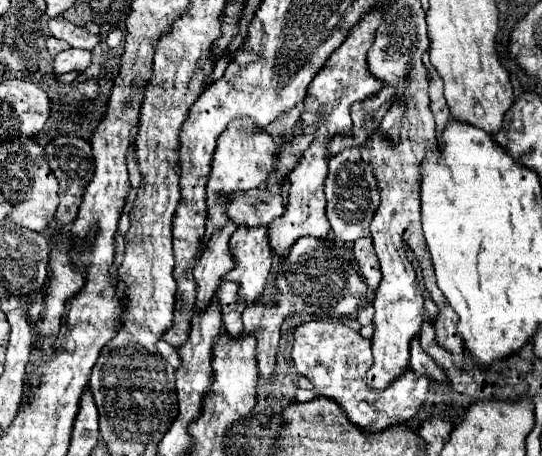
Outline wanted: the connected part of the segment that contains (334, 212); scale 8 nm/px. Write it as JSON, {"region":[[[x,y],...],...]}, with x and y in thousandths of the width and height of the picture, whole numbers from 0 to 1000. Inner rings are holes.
{"region":[[[646,322],[646,327],[635,327],[631,336],[616,340],[609,353],[609,375],[605,375],[605,393],[601,393],[601,436],[605,436],[605,458],[601,458],[601,471],[605,471],[605,485],[613,493],[613,507],[624,524],[661,524],[661,520],[675,520],[683,507],[679,507],[679,489],[668,480],[657,485],[657,467],[642,467],[649,471],[649,493],[631,493],[631,467],[627,467],[627,441],[697,441],[697,410],[694,410],[694,393],[690,393],[690,379],[686,379],[686,366],[668,353],[668,340],[664,340],[664,327],[661,322]]]}

